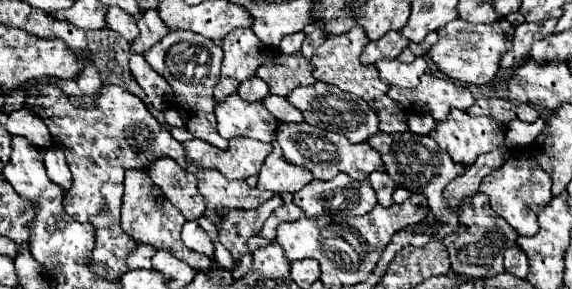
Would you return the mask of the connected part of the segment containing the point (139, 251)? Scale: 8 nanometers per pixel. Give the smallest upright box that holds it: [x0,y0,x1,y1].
[127,245,155,269]

